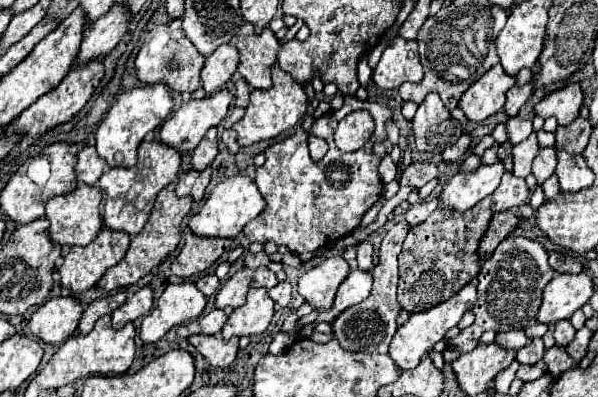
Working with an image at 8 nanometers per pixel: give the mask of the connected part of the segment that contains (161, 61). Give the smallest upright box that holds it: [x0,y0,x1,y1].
[136,26,204,92]

